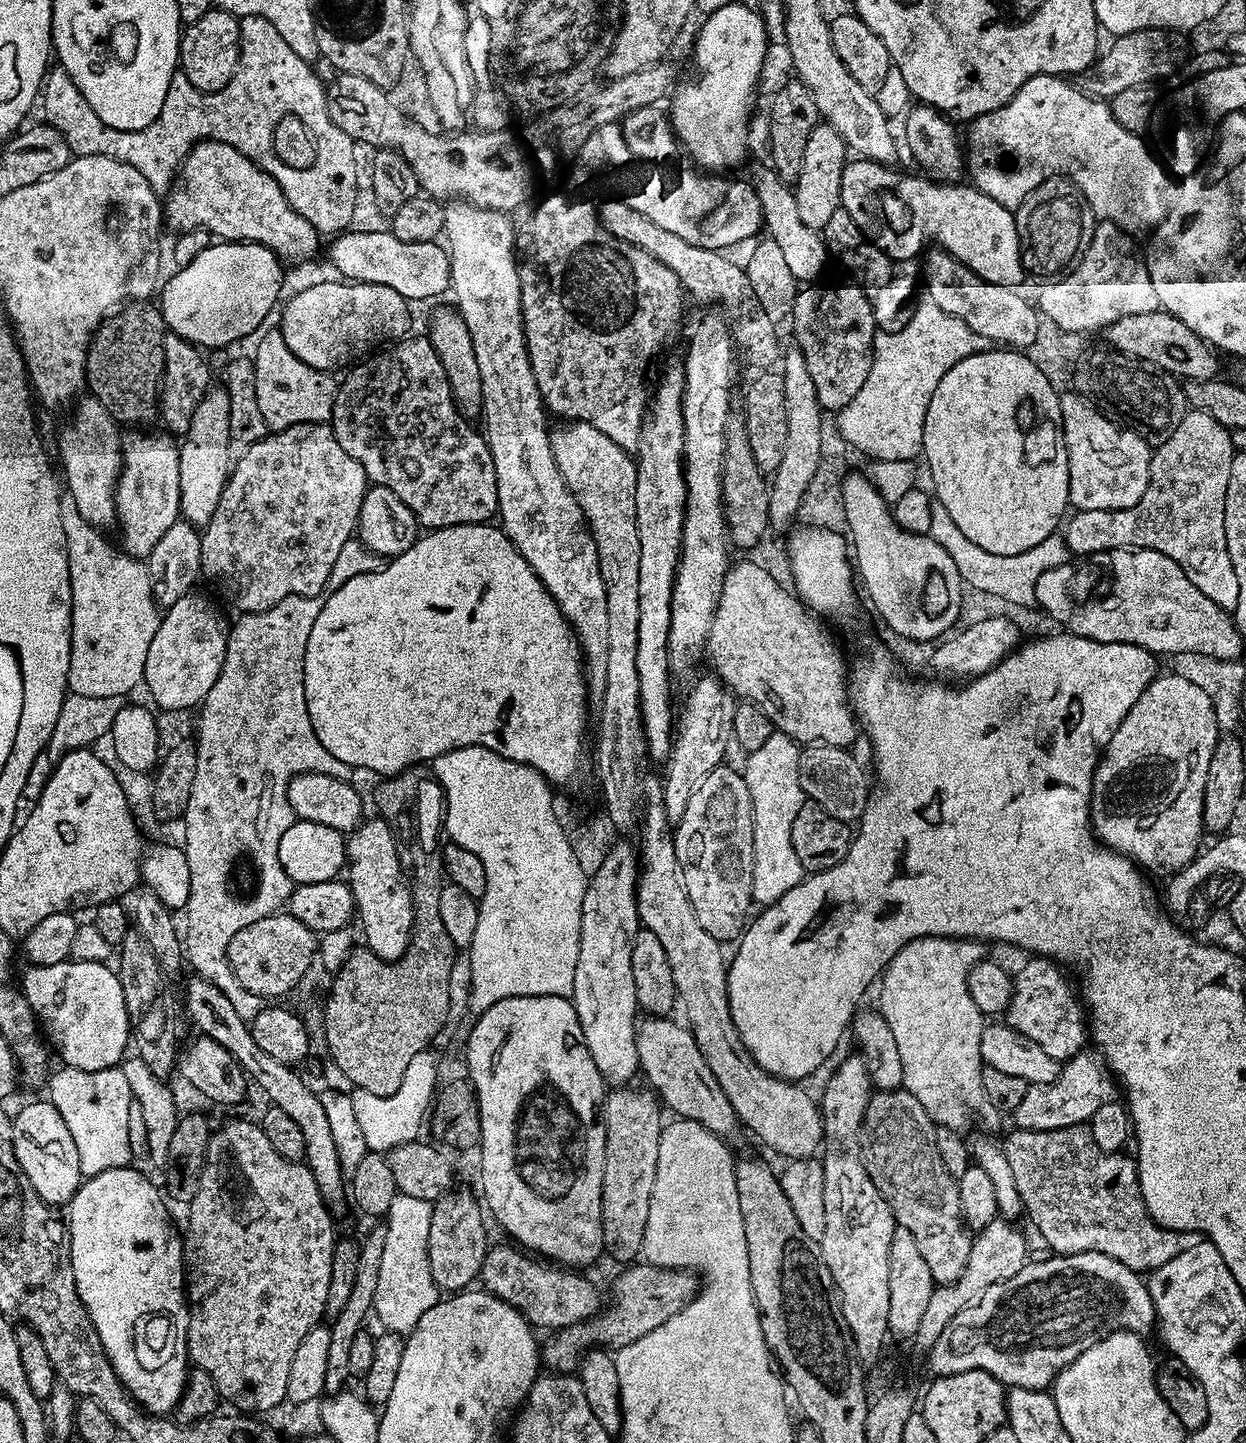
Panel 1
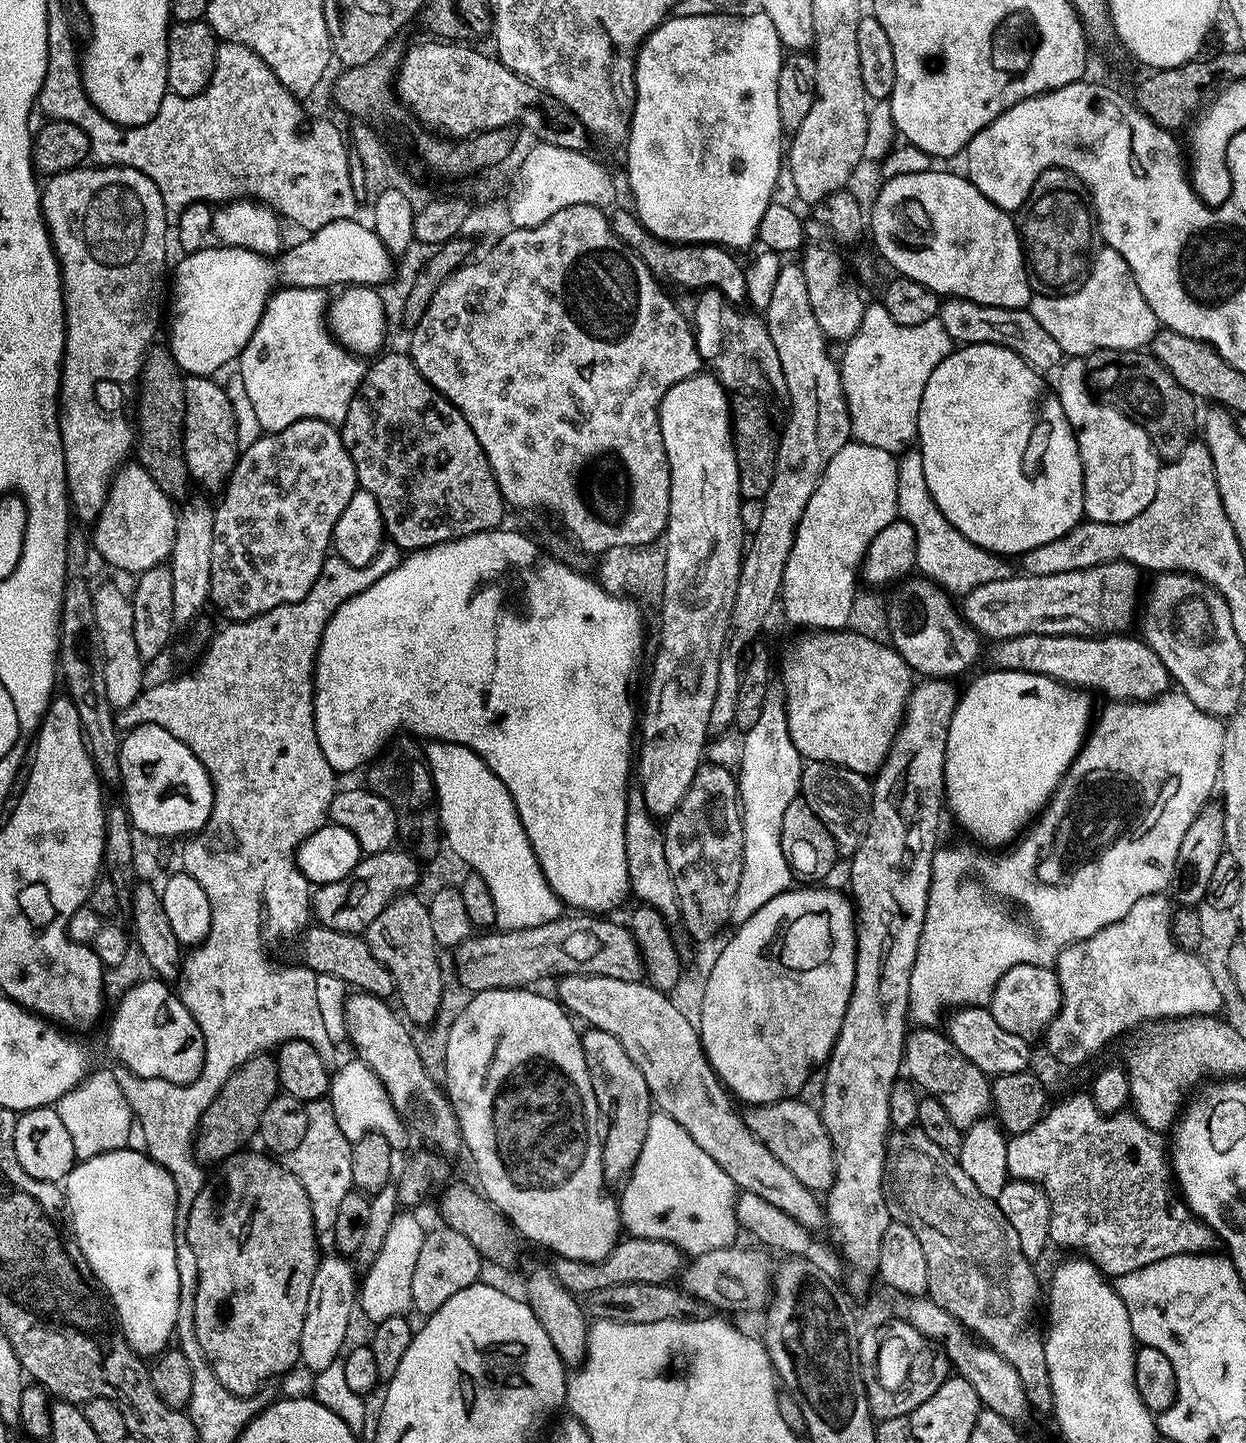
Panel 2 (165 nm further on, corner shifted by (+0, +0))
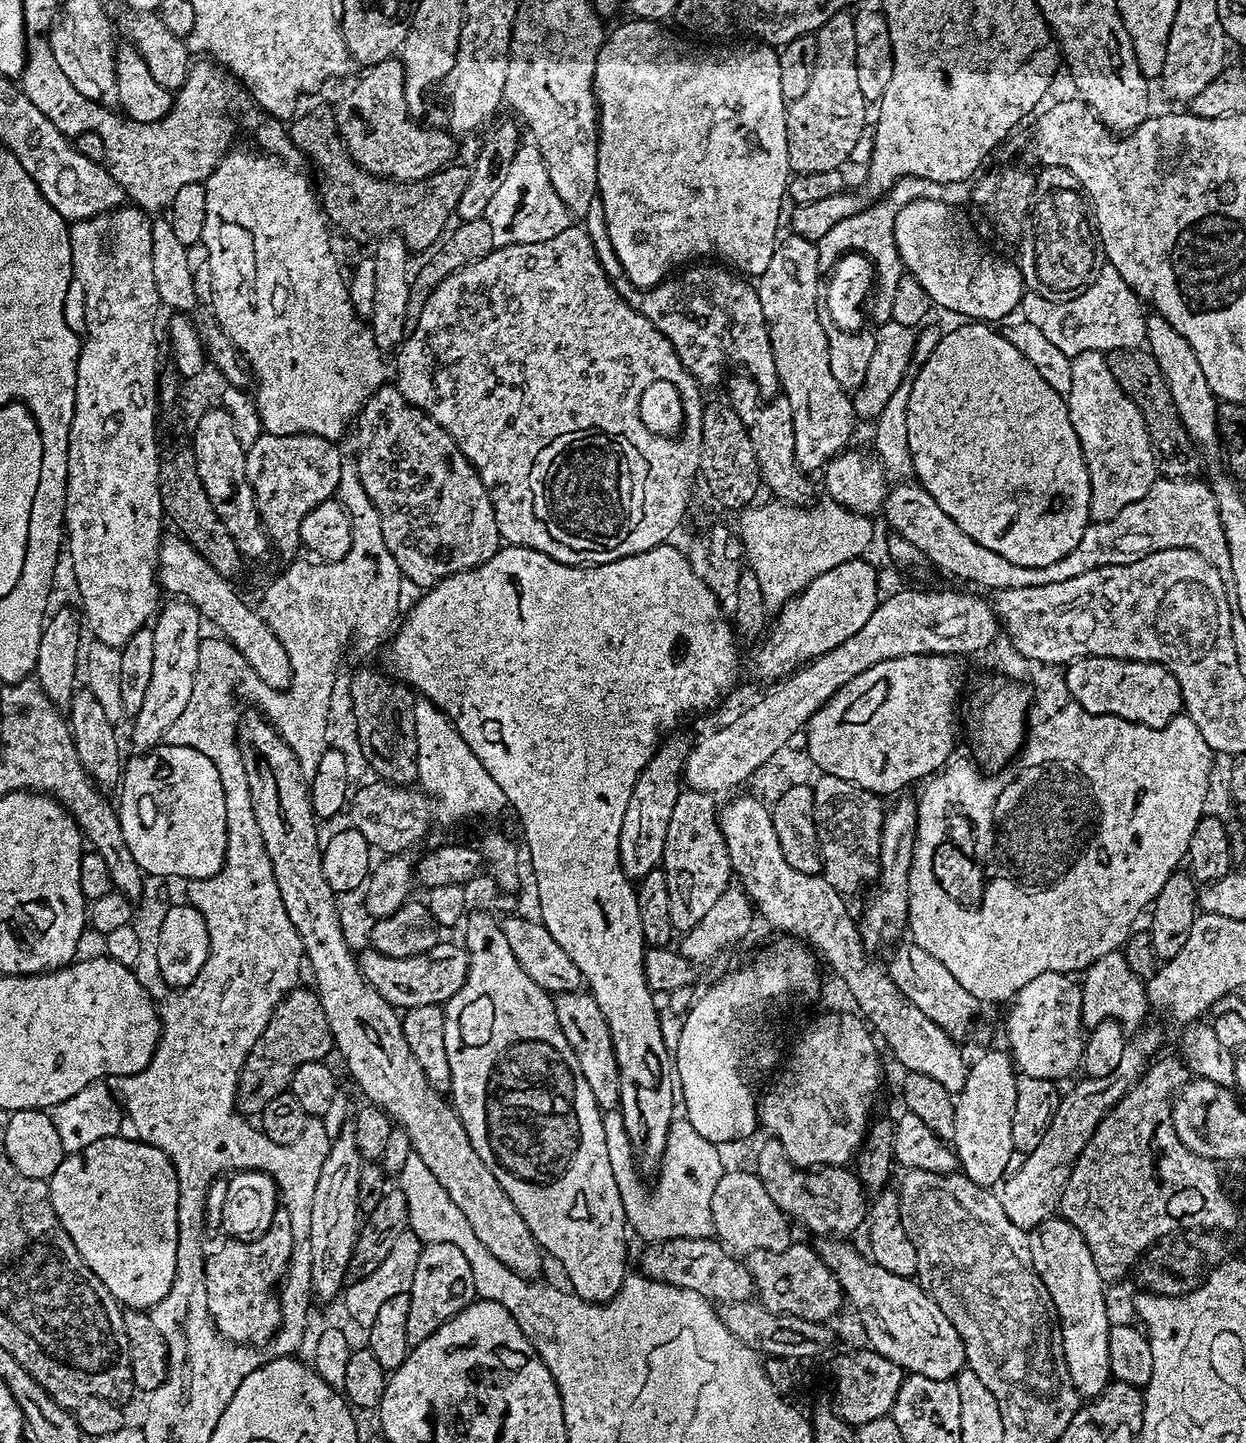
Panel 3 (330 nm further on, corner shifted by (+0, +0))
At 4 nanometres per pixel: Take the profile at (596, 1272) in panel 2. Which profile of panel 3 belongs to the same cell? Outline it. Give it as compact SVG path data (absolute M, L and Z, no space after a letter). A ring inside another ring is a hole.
M674 1238L673 1240L661 1240L647 1245L648 1248L640 1256L640 1268L652 1280L660 1284L669 1284L672 1288L685 1288L693 1292L693 1297L713 1305L734 1303L749 1303L753 1299L752 1275L747 1263L737 1258L725 1245L716 1238Z

